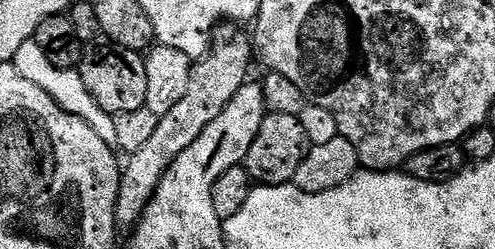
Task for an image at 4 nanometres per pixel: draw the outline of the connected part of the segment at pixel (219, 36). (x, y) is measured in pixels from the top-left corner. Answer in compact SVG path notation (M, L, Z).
M224 22L212 34L212 44L208 53L201 60L195 61L190 70L190 83L186 85L186 94L182 102L175 104L166 114L160 117L158 130L145 144L127 157L122 168L118 202L116 203L117 225L135 226L140 215L146 210L150 198L154 198L154 190L158 190L158 182L162 182L162 174L170 170L174 158L182 154L194 143L194 138L230 106L230 98L242 90L244 84L249 83L248 71L254 60L254 40L251 35L243 32L243 27L232 22Z

